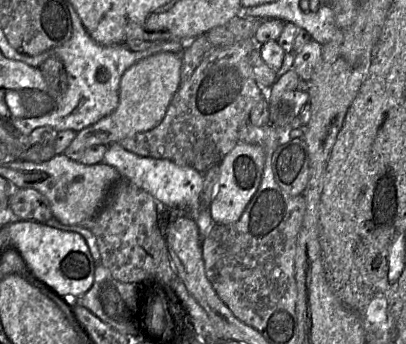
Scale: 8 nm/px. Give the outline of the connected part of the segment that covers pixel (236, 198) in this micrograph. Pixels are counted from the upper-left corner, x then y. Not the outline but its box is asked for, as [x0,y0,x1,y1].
[209,143,265,224]

